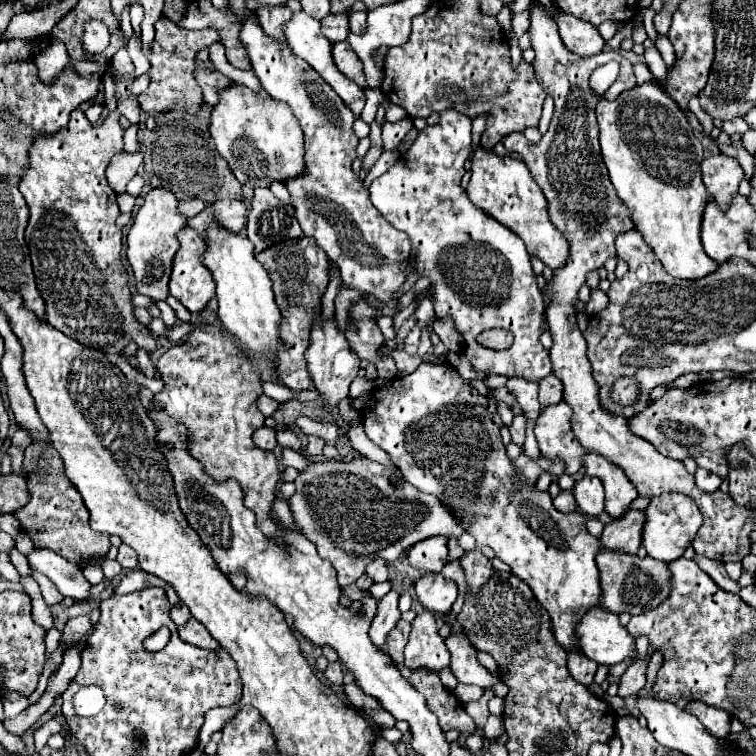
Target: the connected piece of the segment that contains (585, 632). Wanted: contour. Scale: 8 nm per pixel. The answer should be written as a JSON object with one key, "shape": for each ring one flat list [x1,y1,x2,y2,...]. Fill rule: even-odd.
{"shape":[[591,607,587,609,581,619,575,625,575,635,579,639,579,647,581,651,593,659,595,663,603,663,603,665,615,665,621,663,625,659,635,657,635,643,633,637,627,633,627,629,619,623,619,617,611,611,605,611,601,607]]}

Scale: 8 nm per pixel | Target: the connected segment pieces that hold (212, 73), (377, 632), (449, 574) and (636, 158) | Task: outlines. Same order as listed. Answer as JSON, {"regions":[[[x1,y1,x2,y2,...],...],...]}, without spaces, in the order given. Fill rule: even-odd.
{"regions":[[[197,67,195,79,203,91,203,101,207,105,215,105,217,103,217,91,231,83,231,79,227,79,223,73,219,73,217,69,209,69,209,67]],[[391,589,391,591,377,603,377,615,375,615,375,619,373,619,373,623,371,623,371,629,369,629,371,643,373,643,377,649,385,649,389,631,395,629,397,621,401,619,401,613,399,613,399,607,397,607,397,599,399,599,399,593]],[[455,560,445,565,441,573,445,578,450,578,452,581,455,581,458,586,458,597,452,606,451,611,455,614,459,614,462,610,465,601,465,595,467,593,467,584,463,570,459,565,459,560]],[[649,81,621,93,613,101,601,99,597,103,597,123,601,155,607,165,611,183,617,189,621,201,627,205,635,229,645,235,645,241,655,251,657,259,661,259,665,271,679,279,701,279,707,273,715,271,719,263,705,255,699,239,701,215,705,203,711,199,701,179,703,145,701,139,693,135,693,129,681,107,673,103,673,99,669,99,669,95,657,83]]]}

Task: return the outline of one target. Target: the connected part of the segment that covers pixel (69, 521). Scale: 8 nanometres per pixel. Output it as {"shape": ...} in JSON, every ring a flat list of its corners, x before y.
{"shape":[[51,441,43,445,37,471,33,471,27,477,27,489,29,489,31,499,25,507,15,511,15,517,21,521,23,531,31,535,35,547,51,549,73,563,77,563,79,557,107,555,111,547,109,535,97,533,89,527,89,511,85,511,85,503,81,495,75,491,69,479,65,479,63,461]]}

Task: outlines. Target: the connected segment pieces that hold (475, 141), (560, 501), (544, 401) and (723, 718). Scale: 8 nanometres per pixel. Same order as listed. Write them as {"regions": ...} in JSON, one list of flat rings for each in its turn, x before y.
{"regions":[[[481,115,472,121,472,152,478,147,482,133,486,126,488,115]],[[562,490,557,497,553,499,554,507,561,509,561,511,573,511,577,509,573,493,570,490]],[[547,375,539,381,539,403,543,407,557,405,563,401,563,387,561,381,555,375]],[[691,701,687,711,697,715,697,719,701,719,701,723,705,725,705,729,709,729,709,733,717,735,719,739,729,737,729,733,731,733,731,715,727,711,721,711,717,707,709,707,701,701]]]}

